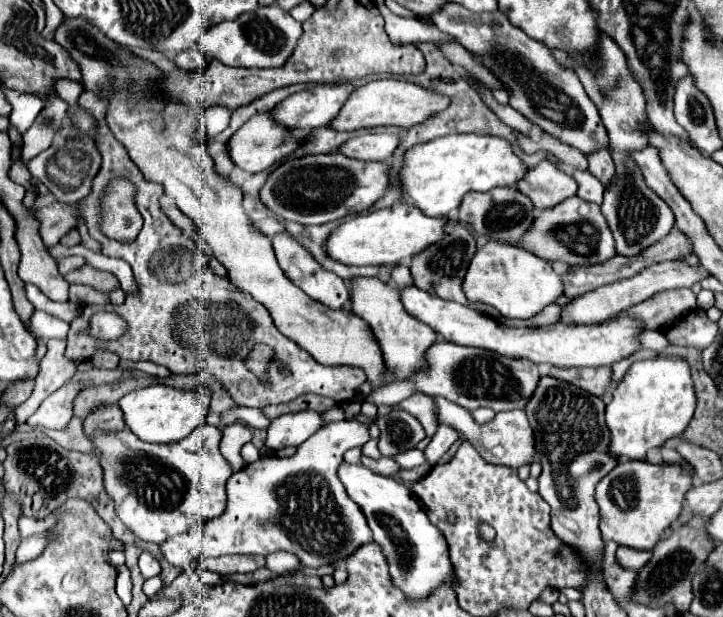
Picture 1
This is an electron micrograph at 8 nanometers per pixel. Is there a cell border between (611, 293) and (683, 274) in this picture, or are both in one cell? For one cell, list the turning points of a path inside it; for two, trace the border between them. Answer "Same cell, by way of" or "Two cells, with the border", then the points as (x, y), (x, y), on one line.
Same cell, by way of (648, 282)

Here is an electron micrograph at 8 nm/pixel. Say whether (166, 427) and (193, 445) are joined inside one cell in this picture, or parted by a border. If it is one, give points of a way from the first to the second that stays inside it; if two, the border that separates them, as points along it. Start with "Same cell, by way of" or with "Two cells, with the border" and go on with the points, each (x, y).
Two cells, with the border (127, 427), (144, 442), (167, 444), (188, 437), (192, 430), (195, 430), (206, 420)

